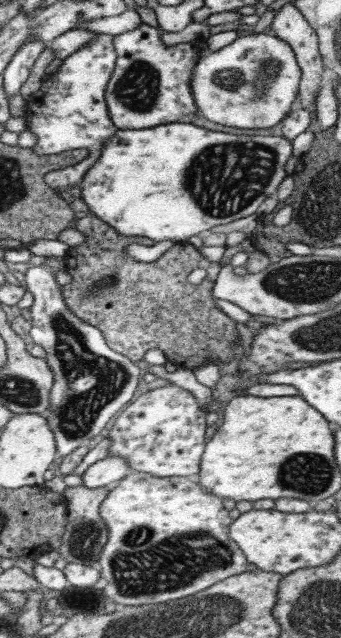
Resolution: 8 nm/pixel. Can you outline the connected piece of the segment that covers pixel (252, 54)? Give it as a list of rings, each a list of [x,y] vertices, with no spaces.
[[[248,32],[216,51],[205,51],[192,67],[190,90],[198,113],[207,121],[225,125],[225,129],[273,129],[294,108],[300,69],[287,43],[270,34]]]

